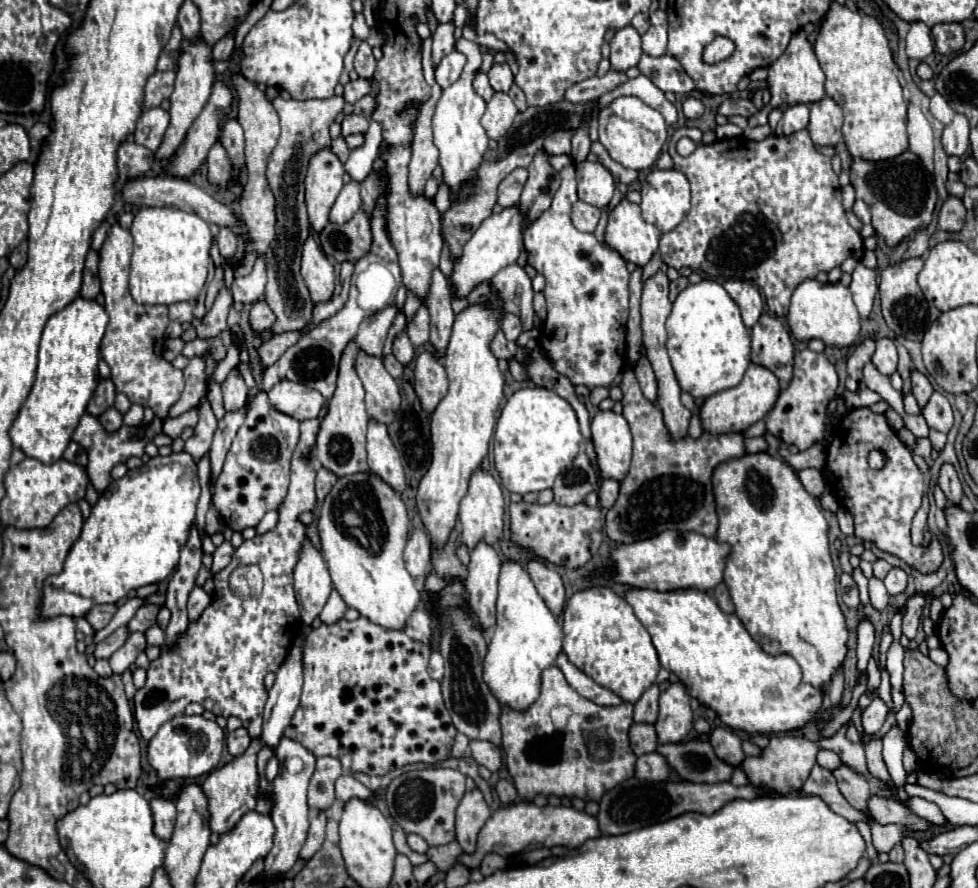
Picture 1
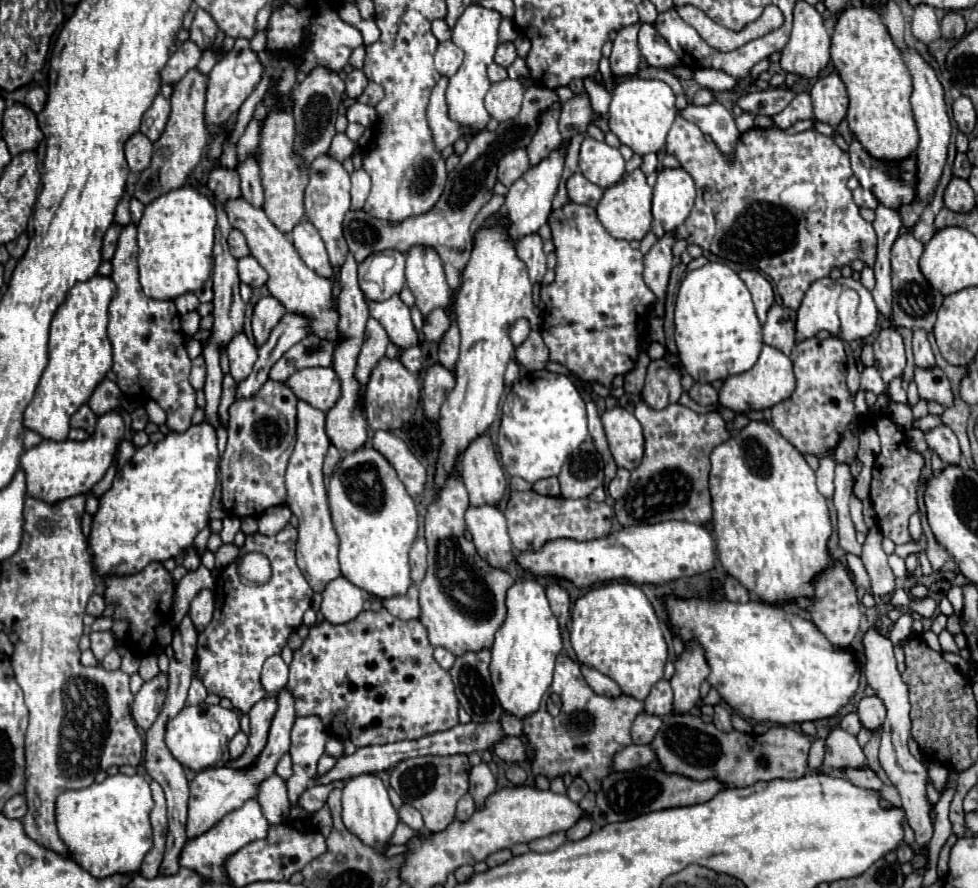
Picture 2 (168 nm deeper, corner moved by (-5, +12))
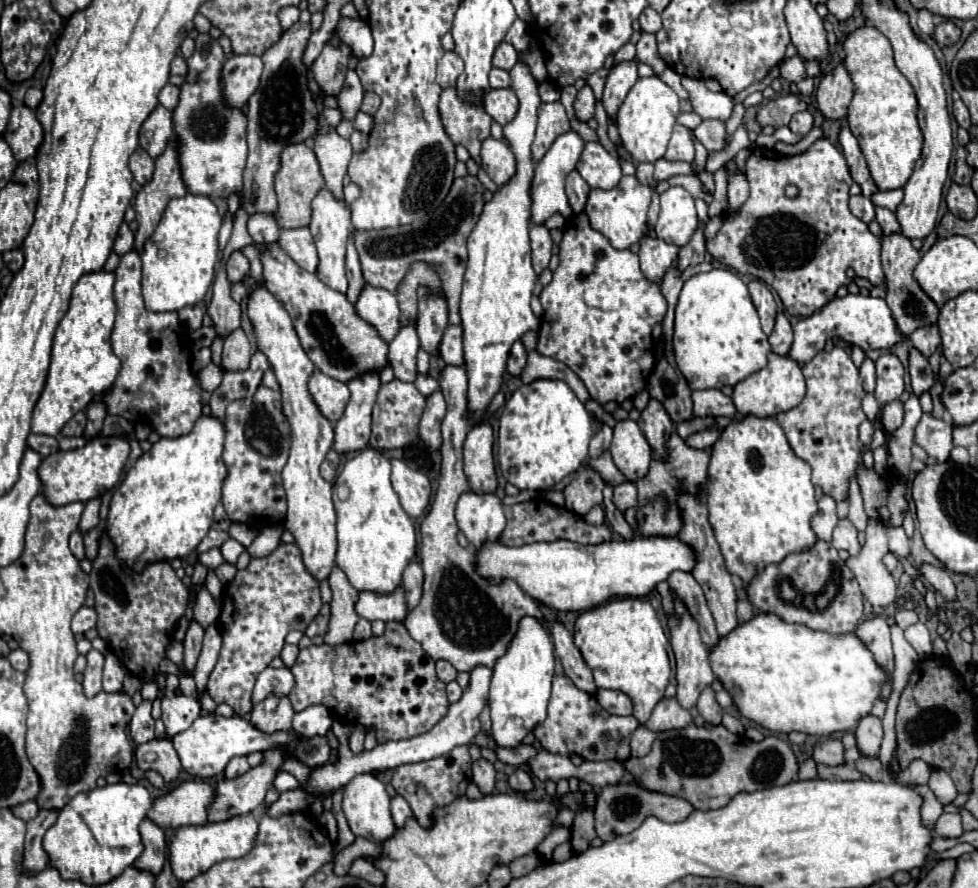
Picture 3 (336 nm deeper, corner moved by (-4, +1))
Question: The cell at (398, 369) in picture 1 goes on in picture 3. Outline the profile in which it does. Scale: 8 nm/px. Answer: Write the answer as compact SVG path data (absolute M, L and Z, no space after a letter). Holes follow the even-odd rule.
M418 375L416 381L414 381L414 385L418 387L418 391L420 391L424 397L430 397L432 393L440 391L438 379L434 379L434 377L430 377L430 375Z

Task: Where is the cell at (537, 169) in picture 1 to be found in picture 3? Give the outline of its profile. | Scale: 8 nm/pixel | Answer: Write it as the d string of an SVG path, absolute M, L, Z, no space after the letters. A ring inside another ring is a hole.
M560 101L556 103L542 103L538 111L538 127L536 127L536 139L532 143L532 157L534 161L540 161L544 153L550 149L554 139L562 133L570 131L570 123L566 117L564 107Z

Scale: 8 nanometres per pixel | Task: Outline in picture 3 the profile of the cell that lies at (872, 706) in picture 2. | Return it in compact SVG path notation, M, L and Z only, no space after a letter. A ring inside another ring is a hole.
M874 715L864 717L856 729L856 741L858 741L860 753L866 757L876 757L880 751L882 735L884 735L882 733L882 721Z

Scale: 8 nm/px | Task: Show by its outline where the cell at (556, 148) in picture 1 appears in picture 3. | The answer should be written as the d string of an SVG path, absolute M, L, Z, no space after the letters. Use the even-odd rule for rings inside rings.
M584 85L580 91L578 91L578 97L576 97L576 103L574 103L574 111L576 111L576 117L580 121L588 121L594 117L594 93L588 85Z

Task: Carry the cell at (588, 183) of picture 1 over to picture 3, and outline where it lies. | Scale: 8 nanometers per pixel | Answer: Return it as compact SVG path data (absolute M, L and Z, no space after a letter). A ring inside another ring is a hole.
M586 143L576 169L590 187L598 189L612 189L622 179L618 159L612 157L600 143Z

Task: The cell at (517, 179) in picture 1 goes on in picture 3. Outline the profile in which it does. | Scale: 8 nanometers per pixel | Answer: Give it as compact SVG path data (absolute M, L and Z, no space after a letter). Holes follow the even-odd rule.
M494 137L484 139L480 159L482 169L496 185L504 185L516 173L516 159L506 141L498 141Z

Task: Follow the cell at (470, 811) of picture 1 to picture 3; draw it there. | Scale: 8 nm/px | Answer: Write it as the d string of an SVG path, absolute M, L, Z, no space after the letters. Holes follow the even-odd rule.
M478 759L472 763L472 779L474 783L480 787L482 793L492 793L494 789L494 781L496 781L496 771L494 771L494 765L488 763L486 759Z

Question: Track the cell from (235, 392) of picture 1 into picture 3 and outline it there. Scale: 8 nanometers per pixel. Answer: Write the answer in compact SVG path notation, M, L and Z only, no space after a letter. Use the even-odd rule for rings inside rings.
M242 329L232 331L224 341L222 367L226 371L244 371L250 363L250 342Z

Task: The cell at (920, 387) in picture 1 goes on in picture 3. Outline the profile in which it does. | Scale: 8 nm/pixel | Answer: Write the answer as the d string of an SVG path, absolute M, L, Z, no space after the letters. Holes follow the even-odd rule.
M926 325L926 327L920 327L916 329L912 335L910 335L910 341L916 349L920 349L924 353L924 357L930 357L936 347L940 345L940 331L938 331L938 325Z

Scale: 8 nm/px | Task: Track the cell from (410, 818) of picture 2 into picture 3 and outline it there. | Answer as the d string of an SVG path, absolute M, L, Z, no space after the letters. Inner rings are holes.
M400 795L392 797L390 813L392 813L394 825L396 825L398 829L400 829L400 827L406 823L406 819L410 819L410 817L412 817L412 809L410 809L410 805L408 805L408 803L404 801L404 797L400 797Z

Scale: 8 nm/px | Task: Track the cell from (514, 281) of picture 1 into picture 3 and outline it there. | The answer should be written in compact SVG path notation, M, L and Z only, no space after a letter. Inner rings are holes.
M532 225L530 227L530 243L532 243L532 265L536 273L548 267L552 255L552 237L546 225Z

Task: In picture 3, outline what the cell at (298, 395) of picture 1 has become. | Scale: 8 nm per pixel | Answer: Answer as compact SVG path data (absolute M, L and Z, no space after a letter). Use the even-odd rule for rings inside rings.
M314 371L314 375L310 377L310 383L308 383L308 389L310 389L316 405L320 407L322 415L330 423L336 423L342 417L346 403L350 399L348 387L342 381L336 381L320 371Z

